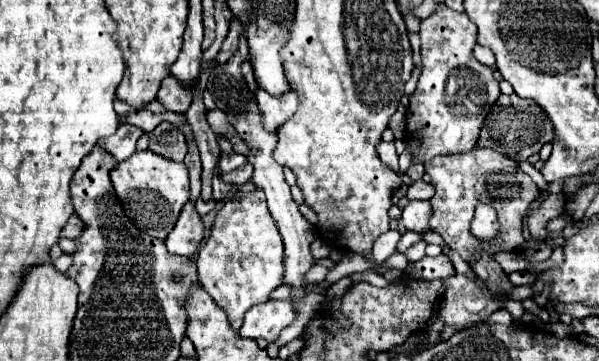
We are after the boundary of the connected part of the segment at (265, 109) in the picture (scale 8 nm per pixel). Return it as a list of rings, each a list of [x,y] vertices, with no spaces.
[[[258,89],[256,101],[262,111],[264,129],[268,129],[268,131],[274,131],[276,127],[284,125],[284,121],[288,121],[288,117],[292,117],[292,113],[298,107],[298,97],[294,91],[288,91],[280,97],[272,97],[264,89]]]

